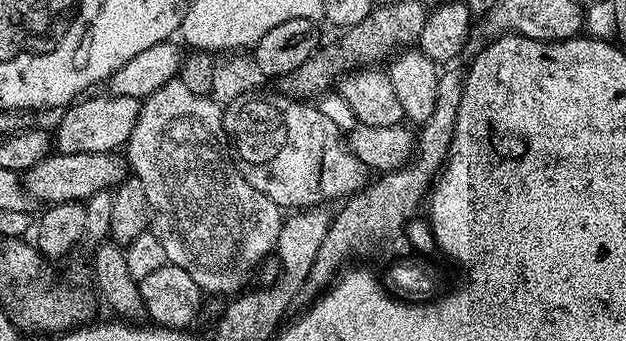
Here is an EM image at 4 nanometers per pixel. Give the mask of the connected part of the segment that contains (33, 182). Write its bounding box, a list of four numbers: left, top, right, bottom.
[22,152,127,205]

